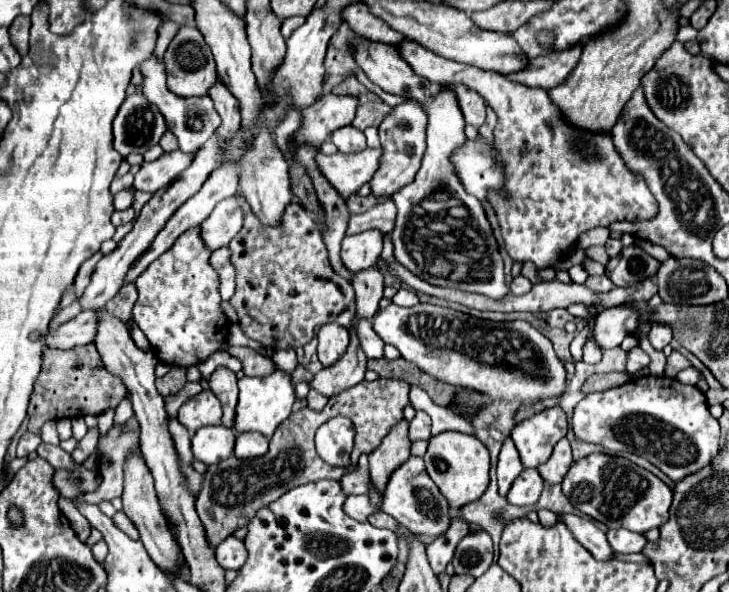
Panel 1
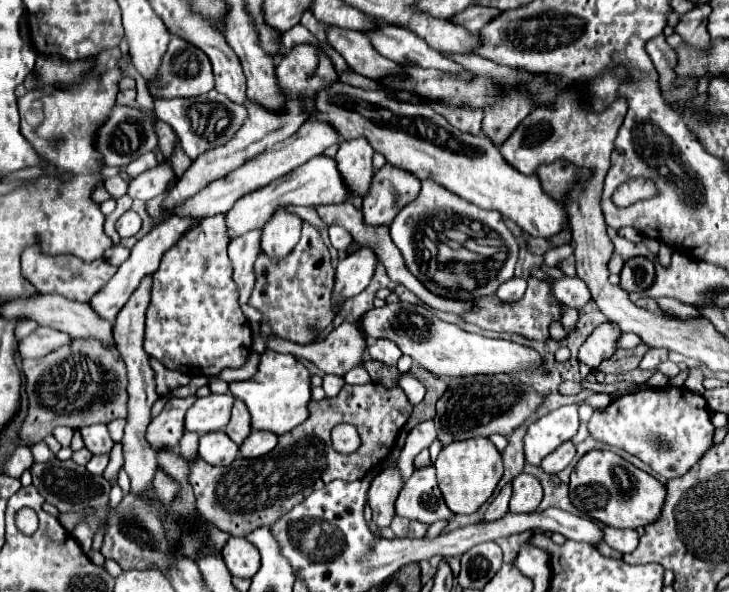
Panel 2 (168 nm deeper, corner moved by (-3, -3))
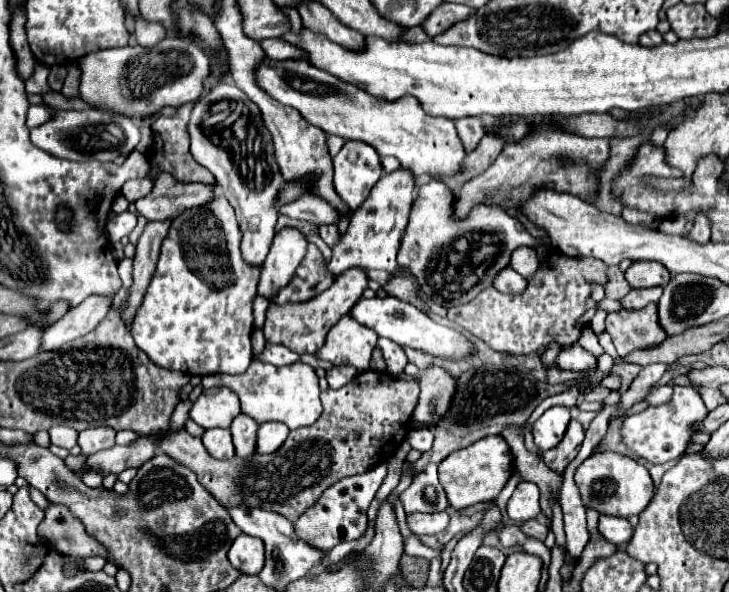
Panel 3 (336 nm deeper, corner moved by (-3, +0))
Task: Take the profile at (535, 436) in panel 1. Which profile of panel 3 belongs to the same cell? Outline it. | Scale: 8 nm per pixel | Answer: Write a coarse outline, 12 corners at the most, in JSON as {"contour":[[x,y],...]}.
{"contour":[[549,408],[535,424],[535,446],[555,448],[569,424],[569,408]]}

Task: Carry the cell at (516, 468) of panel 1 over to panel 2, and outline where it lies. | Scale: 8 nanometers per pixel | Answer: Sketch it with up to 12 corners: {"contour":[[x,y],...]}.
{"contour":[[511,483],[489,505],[483,521],[495,521],[509,511]]}

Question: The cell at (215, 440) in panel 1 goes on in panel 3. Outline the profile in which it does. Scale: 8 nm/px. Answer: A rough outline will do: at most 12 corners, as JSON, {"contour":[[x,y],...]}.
{"contour":[[205,430],[203,444],[217,460],[235,456],[229,430]]}

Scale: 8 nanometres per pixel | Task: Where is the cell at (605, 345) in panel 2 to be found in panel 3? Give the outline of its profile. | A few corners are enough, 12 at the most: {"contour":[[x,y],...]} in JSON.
{"contour":[[575,344],[559,352],[555,366],[569,372],[587,372],[597,360]]}

